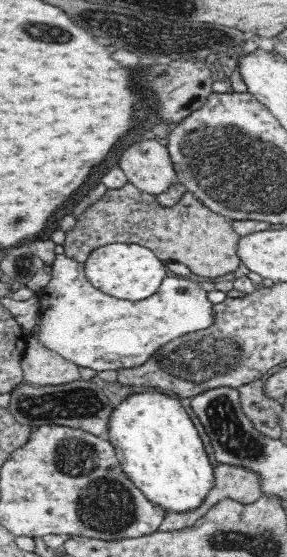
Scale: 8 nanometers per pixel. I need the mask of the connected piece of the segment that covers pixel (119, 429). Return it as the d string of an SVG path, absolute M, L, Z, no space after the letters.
M159 391L129 395L111 413L107 440L115 448L125 475L133 481L148 502L173 514L191 514L193 510L199 510L205 504L207 493L215 484L215 468L207 458L201 436L178 399Z

